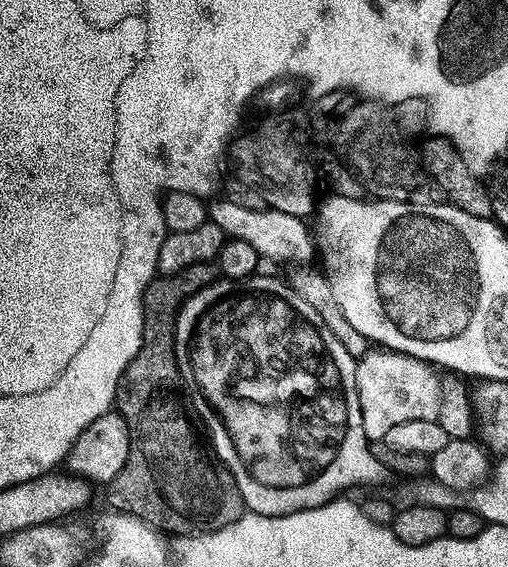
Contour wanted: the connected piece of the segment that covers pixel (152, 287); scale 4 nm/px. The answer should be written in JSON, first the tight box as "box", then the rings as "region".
{"box":[107,264,246,534],"region":[[[195,264],[180,272],[157,275],[149,284],[144,292],[144,341],[140,343],[138,354],[134,354],[120,376],[120,387],[116,389],[115,403],[128,427],[130,450],[126,466],[122,466],[116,479],[107,485],[108,504],[112,507],[109,509],[145,520],[149,526],[164,534],[175,530],[176,516],[182,523],[189,524],[193,533],[197,533],[213,532],[222,526],[230,526],[246,512],[231,476],[222,474],[217,461],[207,451],[204,453],[200,449],[196,441],[197,425],[188,421],[180,405],[180,396],[176,393],[176,384],[178,388],[181,383],[180,367],[176,365],[176,316],[185,300],[189,300],[195,292],[210,283],[208,270],[208,264]]]}

